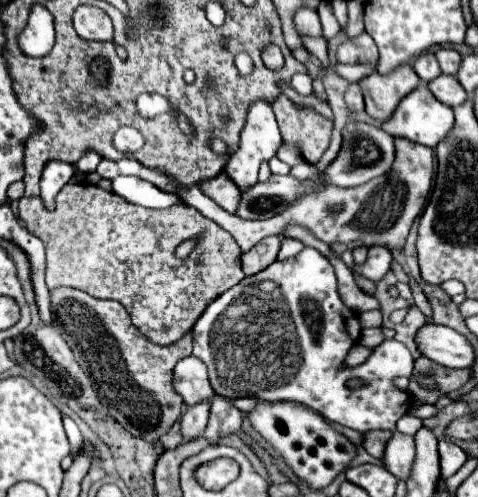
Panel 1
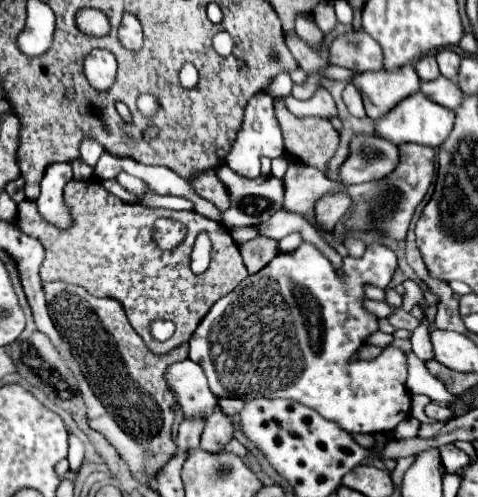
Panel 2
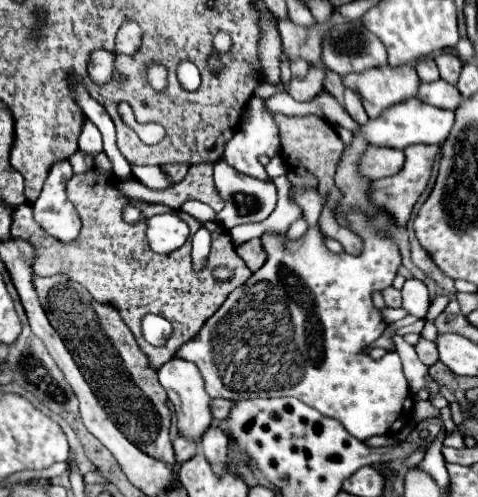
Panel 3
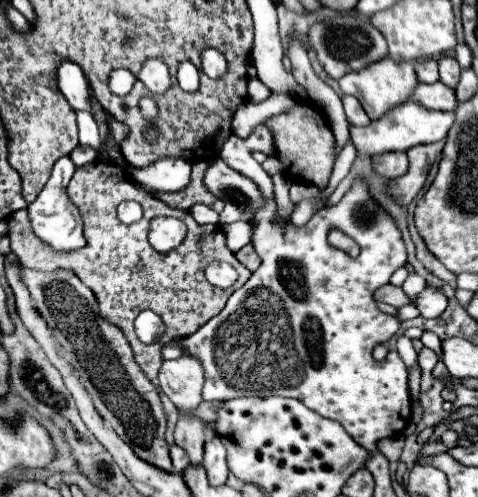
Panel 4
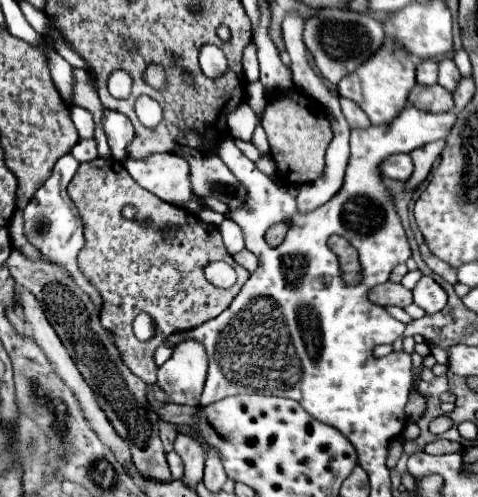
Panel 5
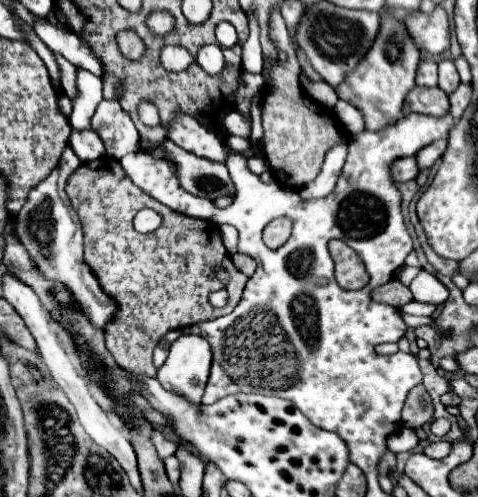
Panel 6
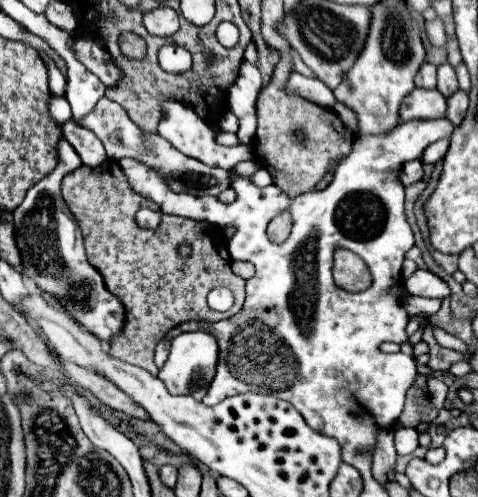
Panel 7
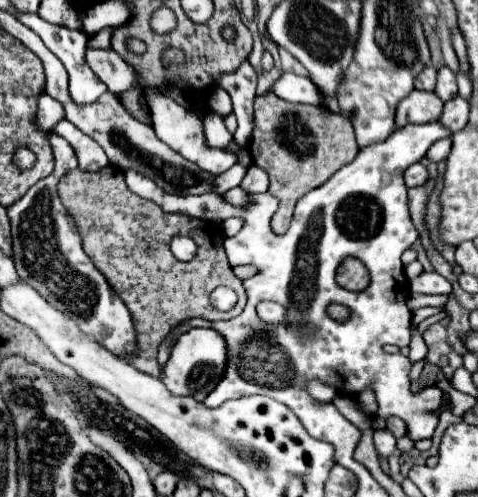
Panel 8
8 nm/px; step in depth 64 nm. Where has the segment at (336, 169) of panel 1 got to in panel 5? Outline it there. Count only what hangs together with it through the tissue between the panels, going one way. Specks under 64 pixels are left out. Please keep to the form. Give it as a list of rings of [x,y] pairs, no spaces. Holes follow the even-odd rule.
[[[392,154],[392,156],[388,156],[388,158],[380,164],[380,170],[382,170],[382,174],[388,176],[388,178],[394,178],[394,180],[404,182],[404,180],[410,178],[414,166],[412,166],[412,160],[410,160],[408,154]]]

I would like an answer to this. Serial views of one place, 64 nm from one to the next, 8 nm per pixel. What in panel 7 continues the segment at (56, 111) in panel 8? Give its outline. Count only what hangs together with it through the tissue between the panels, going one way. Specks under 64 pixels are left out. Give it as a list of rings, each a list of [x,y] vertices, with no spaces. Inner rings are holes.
[[[60,96],[60,98],[52,98],[50,100],[50,116],[54,118],[54,120],[58,120],[58,122],[68,122],[70,118],[72,118],[72,114],[70,114],[70,104],[68,104],[68,100],[64,100],[64,96]]]

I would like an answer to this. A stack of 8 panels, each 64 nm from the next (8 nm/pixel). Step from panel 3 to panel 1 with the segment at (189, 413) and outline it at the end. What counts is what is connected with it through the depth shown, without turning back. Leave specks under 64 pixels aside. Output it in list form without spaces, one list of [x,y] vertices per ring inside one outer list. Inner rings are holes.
[[[188,356],[176,364],[174,388],[178,394],[182,394],[188,406],[200,402],[206,396],[212,396],[214,392],[208,380],[208,370],[204,368],[204,362],[196,356]]]

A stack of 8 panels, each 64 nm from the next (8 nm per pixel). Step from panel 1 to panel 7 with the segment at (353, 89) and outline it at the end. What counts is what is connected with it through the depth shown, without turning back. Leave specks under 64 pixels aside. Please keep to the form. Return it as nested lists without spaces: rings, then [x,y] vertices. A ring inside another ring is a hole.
[[[336,102],[334,110],[336,110],[336,114],[340,116],[340,120],[344,122],[346,128],[352,128],[352,132],[358,132],[358,120],[356,120],[356,114],[354,114],[350,108],[346,108],[346,104]]]

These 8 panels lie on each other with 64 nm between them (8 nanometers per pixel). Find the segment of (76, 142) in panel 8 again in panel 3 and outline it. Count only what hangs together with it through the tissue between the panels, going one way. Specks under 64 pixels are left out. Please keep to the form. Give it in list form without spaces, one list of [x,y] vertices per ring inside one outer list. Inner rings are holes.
[[[78,150],[76,154],[70,156],[70,164],[74,168],[74,174],[84,174],[84,172],[88,172],[88,170],[94,168],[94,158],[92,156],[86,156],[84,152]]]

